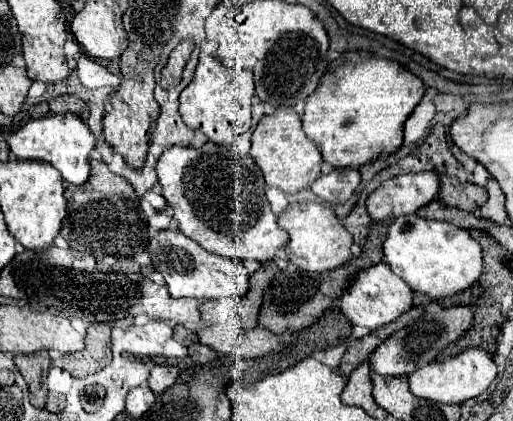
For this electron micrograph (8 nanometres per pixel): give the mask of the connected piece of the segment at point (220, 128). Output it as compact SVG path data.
M200 52L194 80L180 94L180 114L184 122L202 130L212 142L232 146L240 134L250 128L250 98L254 94L254 76L250 70L230 70L218 56Z

